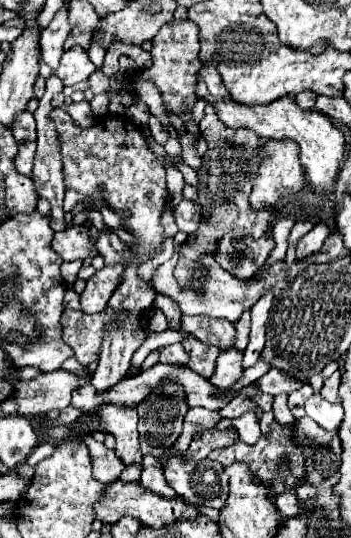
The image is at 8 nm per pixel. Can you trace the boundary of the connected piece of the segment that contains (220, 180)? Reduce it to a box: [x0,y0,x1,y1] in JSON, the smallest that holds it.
[175,107,267,289]

